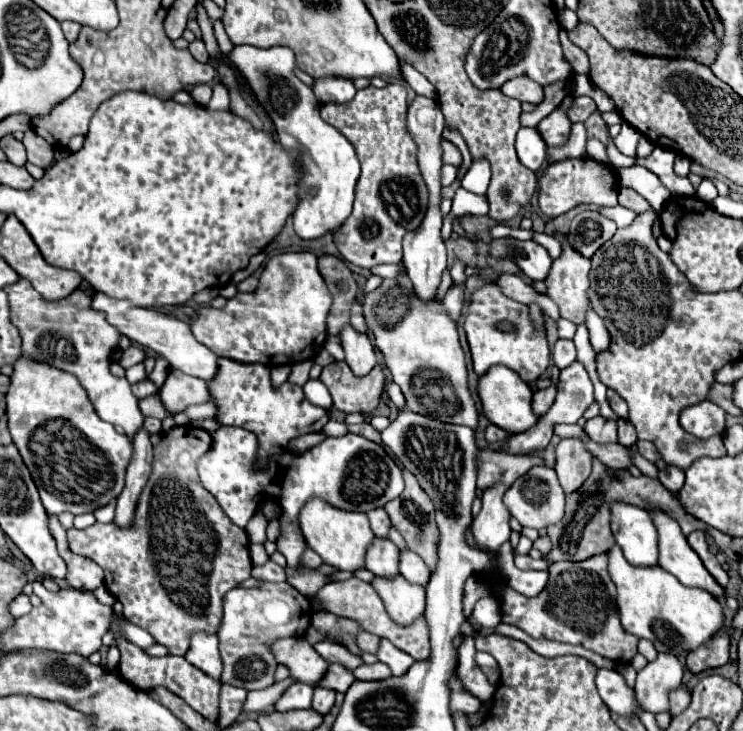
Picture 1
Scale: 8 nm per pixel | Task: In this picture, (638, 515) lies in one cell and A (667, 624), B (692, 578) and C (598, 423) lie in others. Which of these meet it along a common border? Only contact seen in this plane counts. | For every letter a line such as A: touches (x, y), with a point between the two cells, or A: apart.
A: touches (630, 562)
B: touches (657, 537)
C: apart

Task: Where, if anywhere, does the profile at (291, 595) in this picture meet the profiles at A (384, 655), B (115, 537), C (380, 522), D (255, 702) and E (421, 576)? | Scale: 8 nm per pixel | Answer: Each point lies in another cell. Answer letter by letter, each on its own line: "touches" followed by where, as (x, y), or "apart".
A: apart
B: touches (222, 606)
C: apart
D: touches (260, 688)
E: apart

